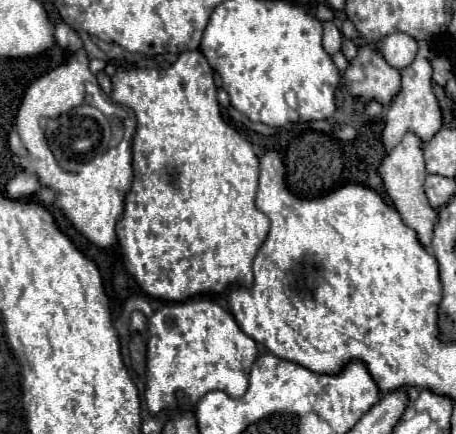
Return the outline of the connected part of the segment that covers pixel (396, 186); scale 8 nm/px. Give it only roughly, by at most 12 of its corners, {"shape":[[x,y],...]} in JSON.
{"shape":[[408,133],[380,165],[402,221],[430,245],[436,211],[424,201],[422,143]]}

